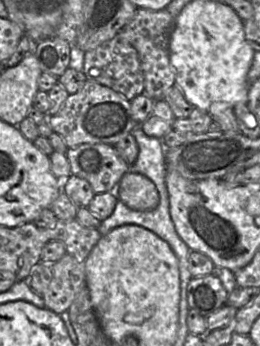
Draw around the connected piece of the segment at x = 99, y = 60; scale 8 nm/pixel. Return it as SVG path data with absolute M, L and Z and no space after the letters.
M123 30L95 49L85 52L83 72L88 80L111 88L129 101L144 93L145 79L138 53Z

